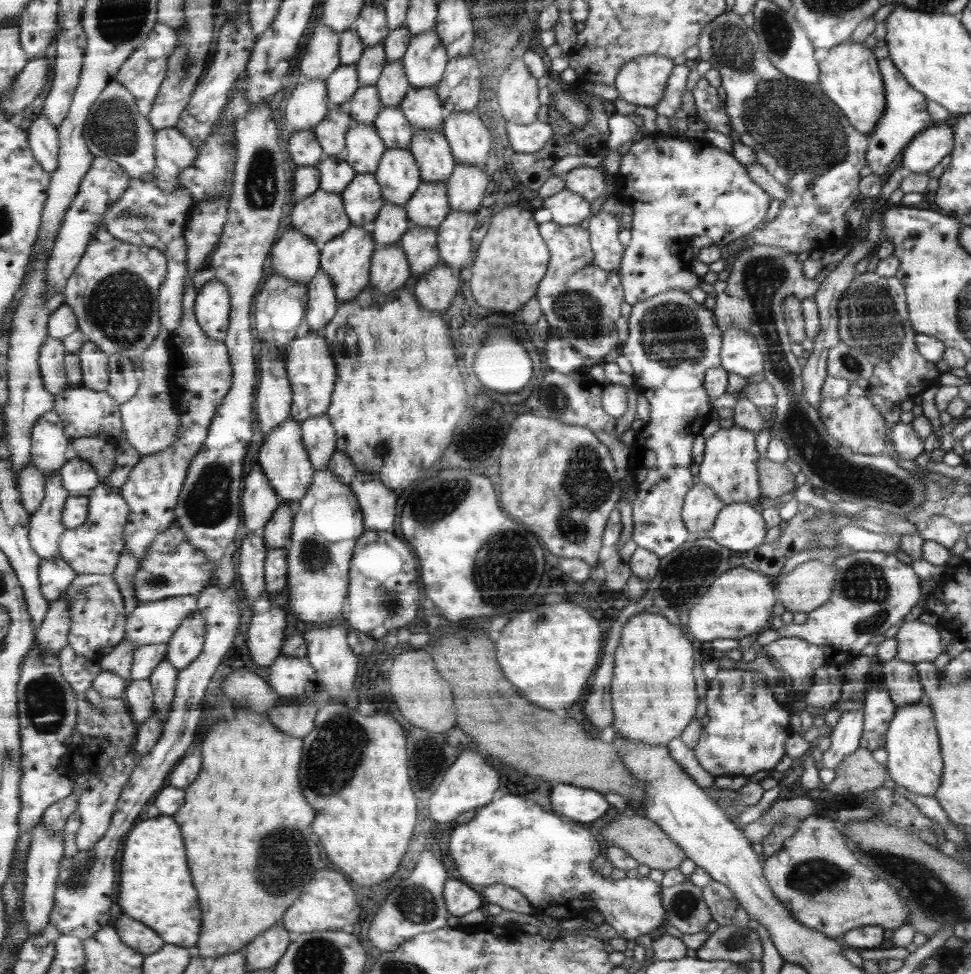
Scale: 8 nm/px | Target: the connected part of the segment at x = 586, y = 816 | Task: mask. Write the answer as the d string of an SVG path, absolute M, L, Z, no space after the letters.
M570 784L554 786L549 798L556 813L564 814L580 824L593 823L610 808L600 792L576 788Z

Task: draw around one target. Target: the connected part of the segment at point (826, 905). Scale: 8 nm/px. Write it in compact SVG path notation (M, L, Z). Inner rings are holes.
M810 815L797 826L797 832L783 842L783 848L762 864L769 885L794 918L837 939L856 927L878 925L894 931L907 924L909 912L896 889L854 858L856 855L848 850L830 818Z

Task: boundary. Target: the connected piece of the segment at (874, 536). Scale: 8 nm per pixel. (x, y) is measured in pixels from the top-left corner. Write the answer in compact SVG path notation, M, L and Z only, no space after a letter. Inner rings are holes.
M855 524L842 527L835 536L835 541L838 541L840 546L846 546L856 552L882 551L895 555L901 548L900 535L873 533Z

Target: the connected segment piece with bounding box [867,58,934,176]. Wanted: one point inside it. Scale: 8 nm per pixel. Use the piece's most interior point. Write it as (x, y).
(906, 116)

